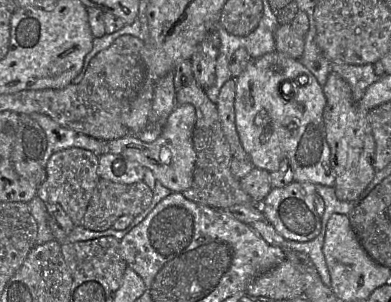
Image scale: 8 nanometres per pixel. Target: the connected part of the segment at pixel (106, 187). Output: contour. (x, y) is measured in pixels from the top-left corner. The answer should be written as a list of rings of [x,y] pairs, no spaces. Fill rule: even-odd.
[[[99,179],[79,225],[91,231],[106,231],[120,217],[142,213],[152,199],[153,192],[143,181],[122,184]]]

